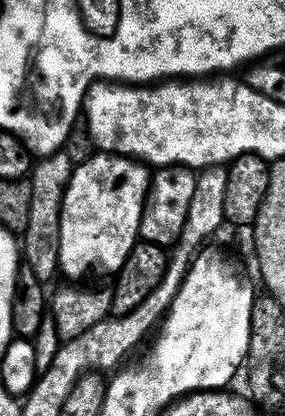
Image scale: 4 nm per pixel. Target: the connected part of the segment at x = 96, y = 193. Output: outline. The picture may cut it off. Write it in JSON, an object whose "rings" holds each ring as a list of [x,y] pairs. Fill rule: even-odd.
{"rings":[[[95,154],[85,164],[77,163],[72,181],[64,195],[61,220],[61,246],[59,271],[72,280],[84,280],[91,272],[118,274],[132,255],[140,240],[140,222],[144,213],[144,199],[152,184],[153,173],[149,165],[127,156]]]}

